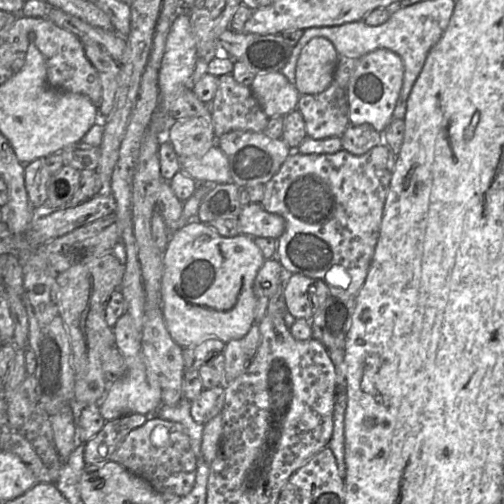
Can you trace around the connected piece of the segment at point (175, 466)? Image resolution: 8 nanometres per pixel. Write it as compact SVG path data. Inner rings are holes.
M158 416L149 417L142 426L129 432L111 461L149 482L167 502L186 496L195 484L197 461L185 428Z

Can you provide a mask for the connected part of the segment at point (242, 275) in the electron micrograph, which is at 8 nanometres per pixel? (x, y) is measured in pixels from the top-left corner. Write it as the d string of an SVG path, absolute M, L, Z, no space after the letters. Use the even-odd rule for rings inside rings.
M201 221L189 222L173 233L163 254L162 313L171 337L179 346L194 347L209 338L227 343L244 337L255 323L257 298L253 284L265 259L254 238L245 234L223 237Z

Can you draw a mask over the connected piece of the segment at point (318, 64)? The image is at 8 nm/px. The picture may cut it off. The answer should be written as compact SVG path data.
M311 39L297 60L294 85L299 94L323 92L333 81L338 59L339 54L328 39Z

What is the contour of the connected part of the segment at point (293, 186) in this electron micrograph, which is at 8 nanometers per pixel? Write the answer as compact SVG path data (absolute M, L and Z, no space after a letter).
M384 142L359 156L353 155L344 149L340 149L332 154L301 154L297 150L292 151L278 172L265 184L264 197L260 202L261 206L267 212L278 214L285 219L285 230L277 239L276 258L280 264L292 274L298 273L310 278L322 280L328 287L330 295L355 297L365 282L379 237L384 203L394 169L395 158L396 156Z

